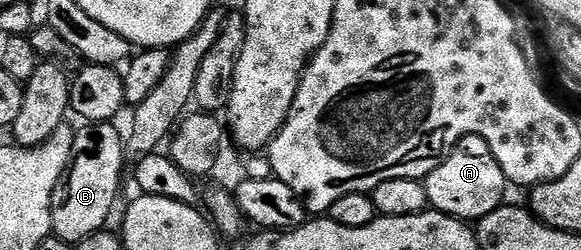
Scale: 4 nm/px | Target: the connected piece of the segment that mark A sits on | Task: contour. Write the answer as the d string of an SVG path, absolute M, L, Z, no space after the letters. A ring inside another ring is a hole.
M470 135L457 144L452 151L429 173L425 180L427 202L434 210L454 219L478 221L504 206L509 190L507 175L501 169L493 149L480 135Z

